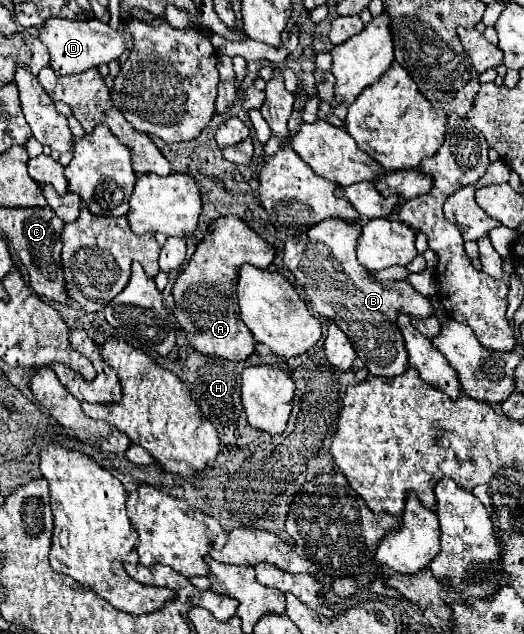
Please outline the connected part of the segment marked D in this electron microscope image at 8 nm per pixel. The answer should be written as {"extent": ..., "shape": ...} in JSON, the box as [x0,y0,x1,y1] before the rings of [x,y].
{"extent":[38,17,132,75],"shape":[[[50,17],[48,21],[44,21],[44,25],[38,27],[38,39],[50,51],[50,67],[60,75],[82,73],[84,69],[110,63],[112,59],[118,59],[124,49],[132,47],[132,37],[128,31],[126,35],[120,35],[118,31],[112,31],[110,27],[106,27],[106,23],[70,21],[70,19],[58,19],[58,17]]]}

